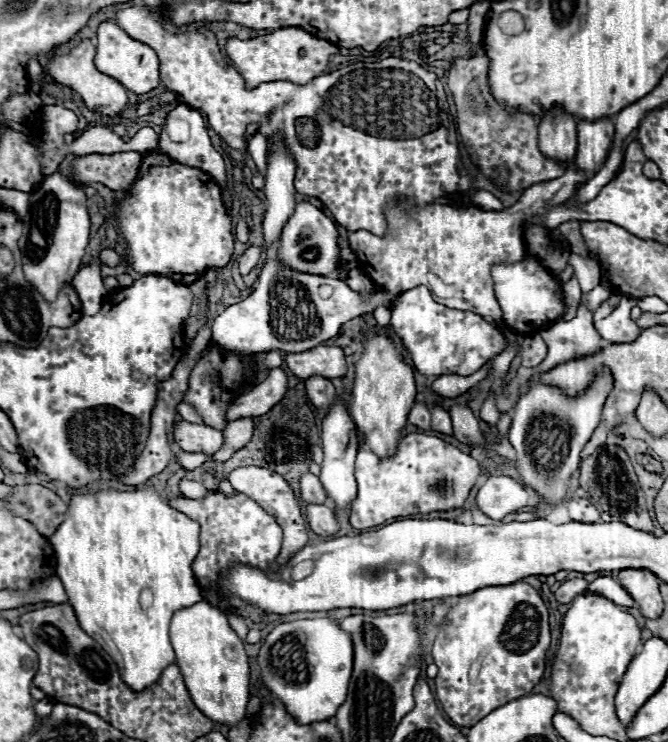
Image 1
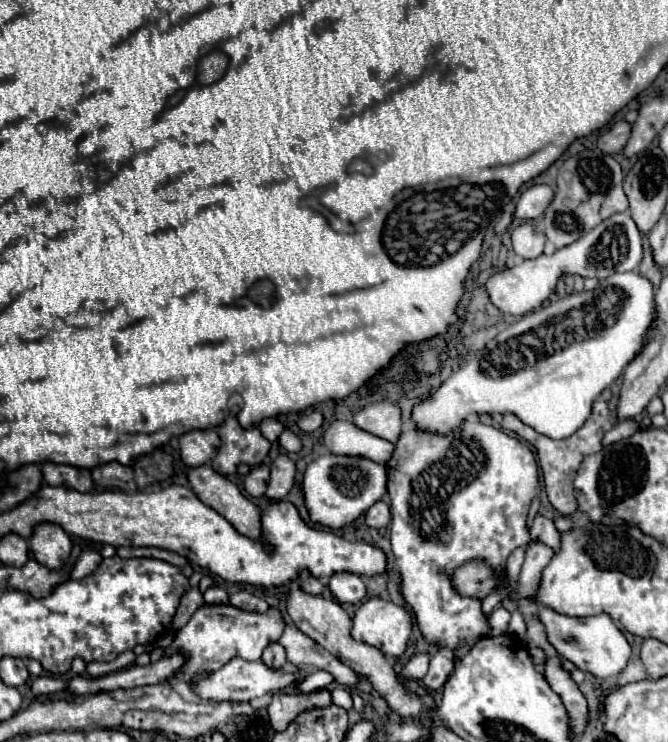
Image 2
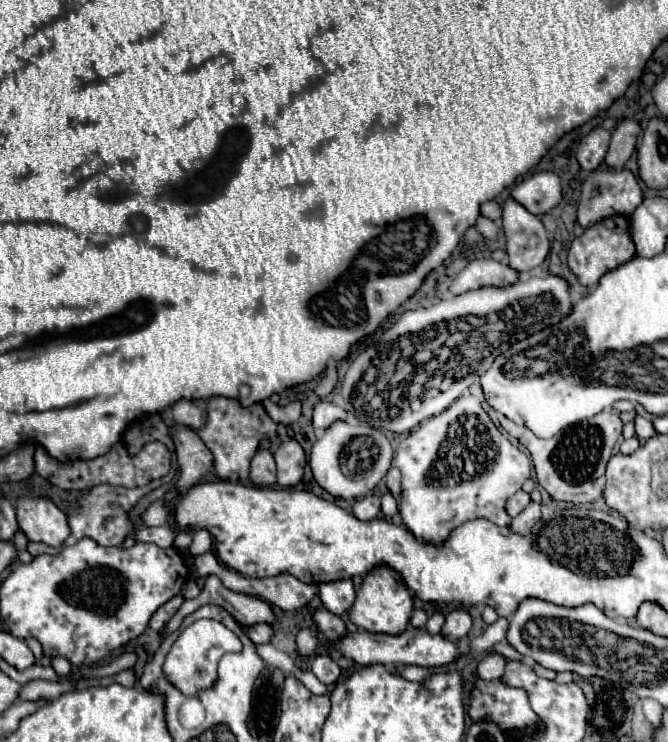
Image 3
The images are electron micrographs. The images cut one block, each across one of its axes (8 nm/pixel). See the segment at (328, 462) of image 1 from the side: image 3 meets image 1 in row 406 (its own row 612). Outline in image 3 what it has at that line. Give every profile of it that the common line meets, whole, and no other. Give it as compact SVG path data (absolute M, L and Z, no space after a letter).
M352 580L326 582L326 584L320 584L318 588L320 588L320 600L324 608L336 616L342 616L354 604L356 590L354 590Z

